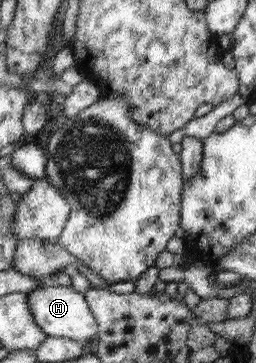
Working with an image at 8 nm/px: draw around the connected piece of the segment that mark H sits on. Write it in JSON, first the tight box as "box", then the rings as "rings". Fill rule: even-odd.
{"box":[29,283,99,343],"rings":[[[47,283],[38,286],[29,293],[29,310],[41,326],[45,334],[55,338],[69,338],[79,343],[95,340],[99,336],[99,323],[88,305],[82,292],[77,292],[72,286],[60,286]]]}

